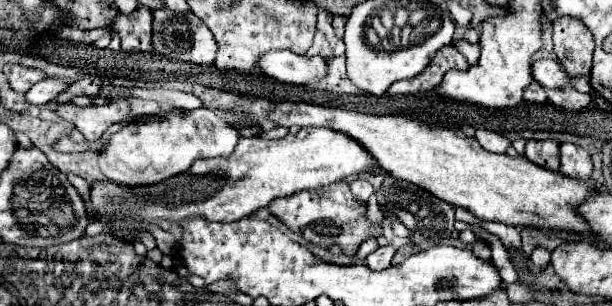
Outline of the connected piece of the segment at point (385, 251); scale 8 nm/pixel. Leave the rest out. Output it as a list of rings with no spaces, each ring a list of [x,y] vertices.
[[[381,246],[377,248],[375,252],[371,252],[365,260],[365,264],[371,268],[371,270],[383,270],[387,266],[391,266],[391,258],[395,256],[395,248],[393,246]]]

